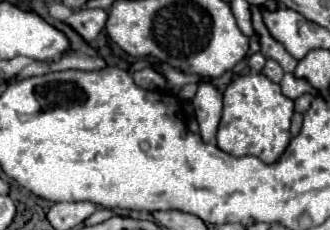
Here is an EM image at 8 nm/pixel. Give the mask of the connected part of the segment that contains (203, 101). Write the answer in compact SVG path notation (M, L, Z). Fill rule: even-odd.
M199 84L199 90L193 98L193 108L199 122L199 134L203 142L211 144L221 122L221 92L213 84Z

